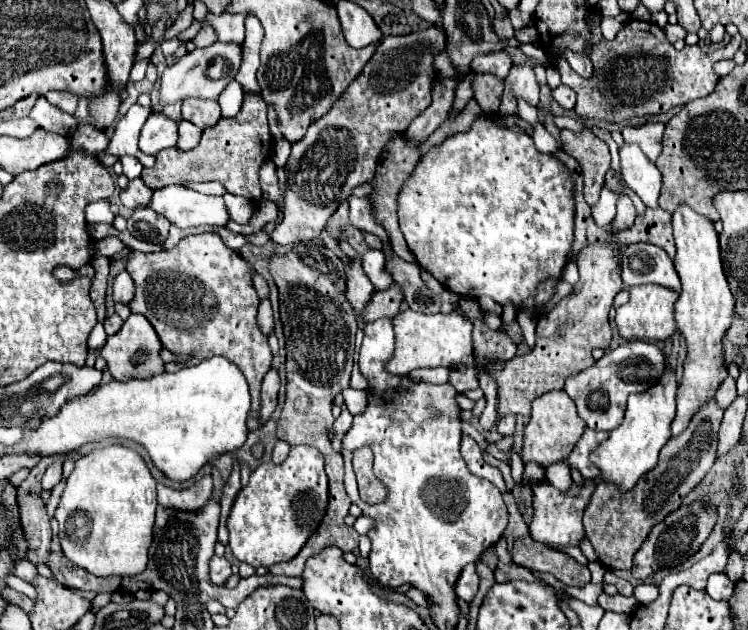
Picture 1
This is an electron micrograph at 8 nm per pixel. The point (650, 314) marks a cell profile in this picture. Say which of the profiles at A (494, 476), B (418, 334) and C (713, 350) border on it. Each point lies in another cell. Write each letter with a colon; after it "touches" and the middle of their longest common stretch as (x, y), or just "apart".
A: apart
B: apart
C: touches (674, 310)

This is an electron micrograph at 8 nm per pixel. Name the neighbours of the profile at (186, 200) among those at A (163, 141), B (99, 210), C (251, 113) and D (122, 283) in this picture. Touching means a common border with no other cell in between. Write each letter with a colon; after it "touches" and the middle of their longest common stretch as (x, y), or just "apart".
A: apart
B: apart
C: touches (168, 185)
D: apart

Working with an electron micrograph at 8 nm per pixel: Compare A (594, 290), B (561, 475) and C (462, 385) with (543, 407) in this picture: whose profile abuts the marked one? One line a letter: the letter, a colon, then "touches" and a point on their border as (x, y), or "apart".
A: touches (541, 395)
B: touches (555, 462)
C: apart

